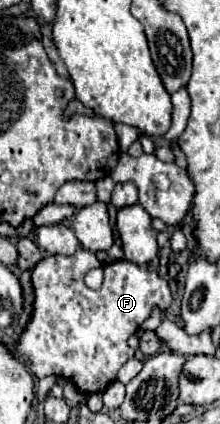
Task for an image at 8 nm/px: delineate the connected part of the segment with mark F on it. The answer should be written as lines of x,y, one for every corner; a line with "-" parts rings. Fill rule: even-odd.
84,248
72,256
58,256
58,254
44,256
32,270
32,288
34,288
32,316
18,336
16,350
22,358
30,362
30,372
36,378
44,378
50,374
62,376
66,380
72,380
82,394
104,392
108,384
116,380
116,374
122,368
122,364
134,358
134,350
128,346
128,338
150,316
154,306
166,310
172,304
168,282
162,280
156,272
142,270
140,266
128,260
100,264
98,258
-
98,266
102,266
104,270
104,282
98,290
90,290
84,284
84,274

